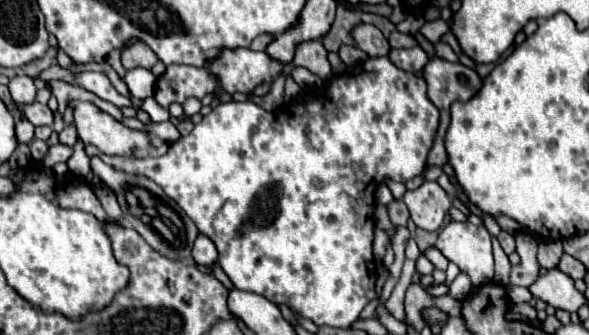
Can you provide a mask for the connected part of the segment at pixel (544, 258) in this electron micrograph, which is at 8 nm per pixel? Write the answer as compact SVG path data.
M541 241L541 265L547 269L555 269L563 255L561 241Z

